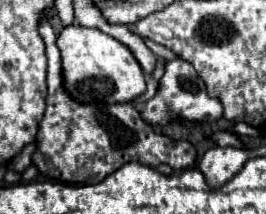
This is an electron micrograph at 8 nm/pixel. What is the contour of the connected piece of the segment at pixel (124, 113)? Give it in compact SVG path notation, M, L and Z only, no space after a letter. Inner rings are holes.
M39 17L39 35L45 41L47 53L47 111L37 131L37 151L33 163L37 169L53 181L67 185L85 185L101 181L105 173L119 169L125 161L137 161L143 165L157 167L157 163L167 163L175 171L183 171L195 165L197 151L189 141L173 141L165 135L157 135L149 125L141 121L141 115L131 103L117 105L81 105L73 101L61 89L61 55L55 45L55 31L51 29L47 17Z

